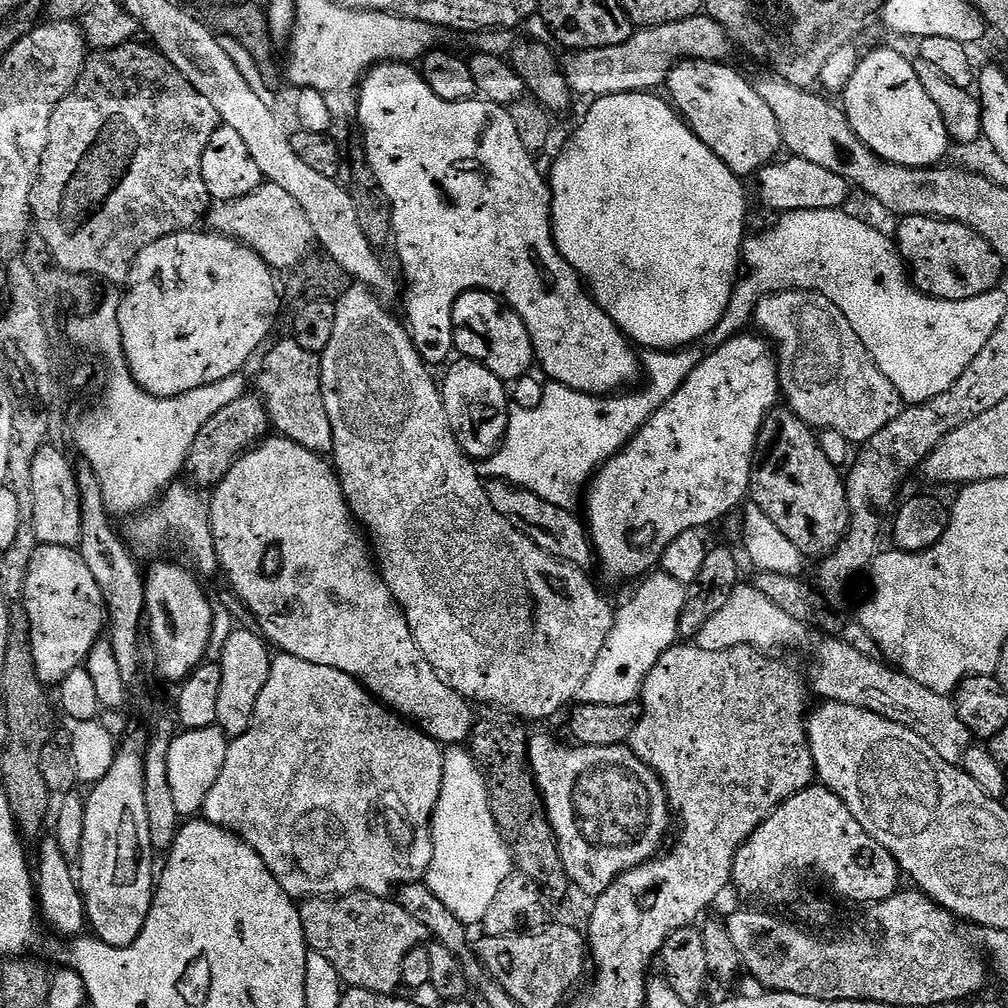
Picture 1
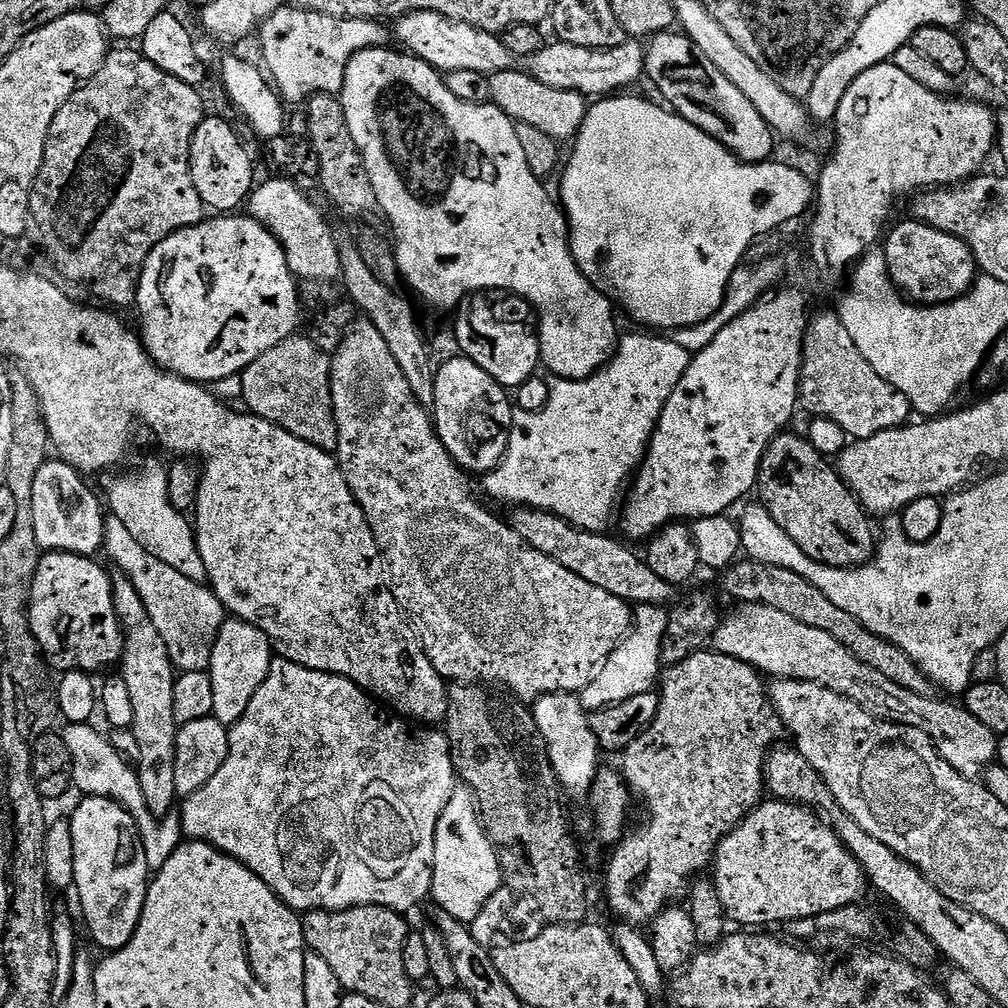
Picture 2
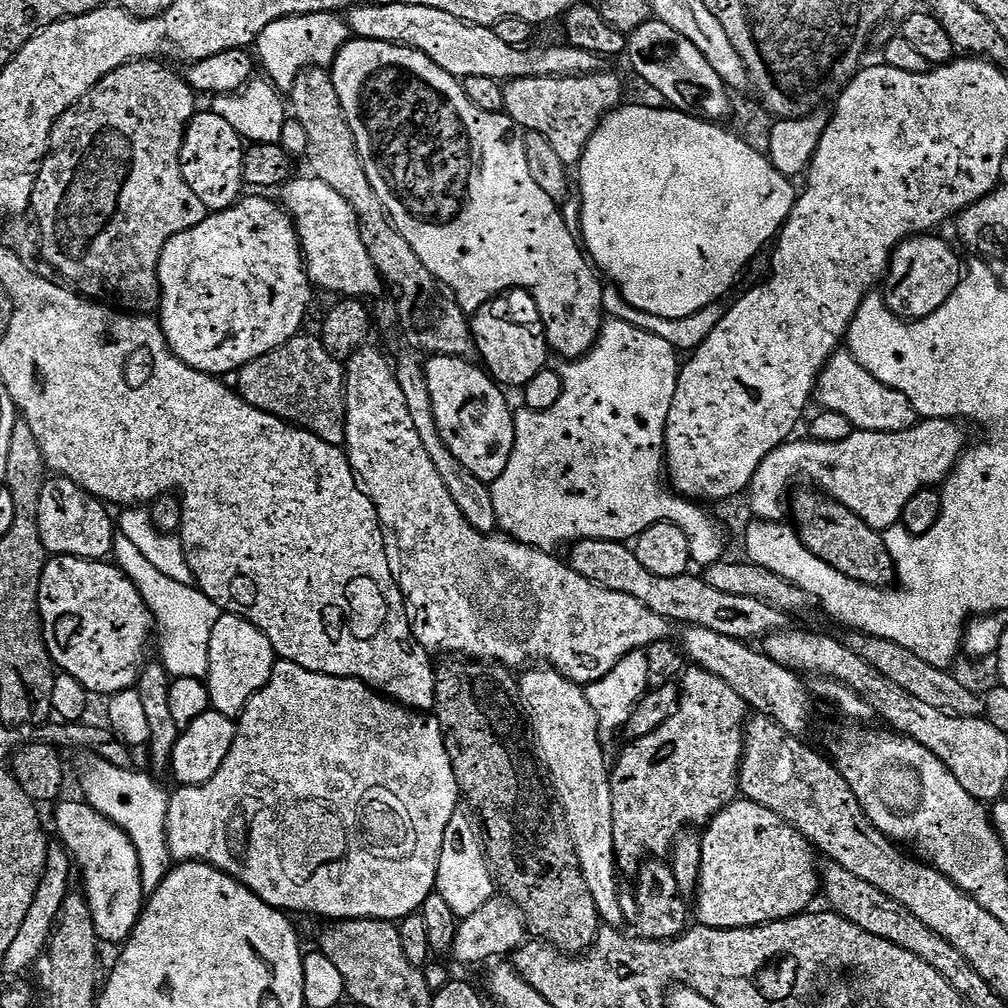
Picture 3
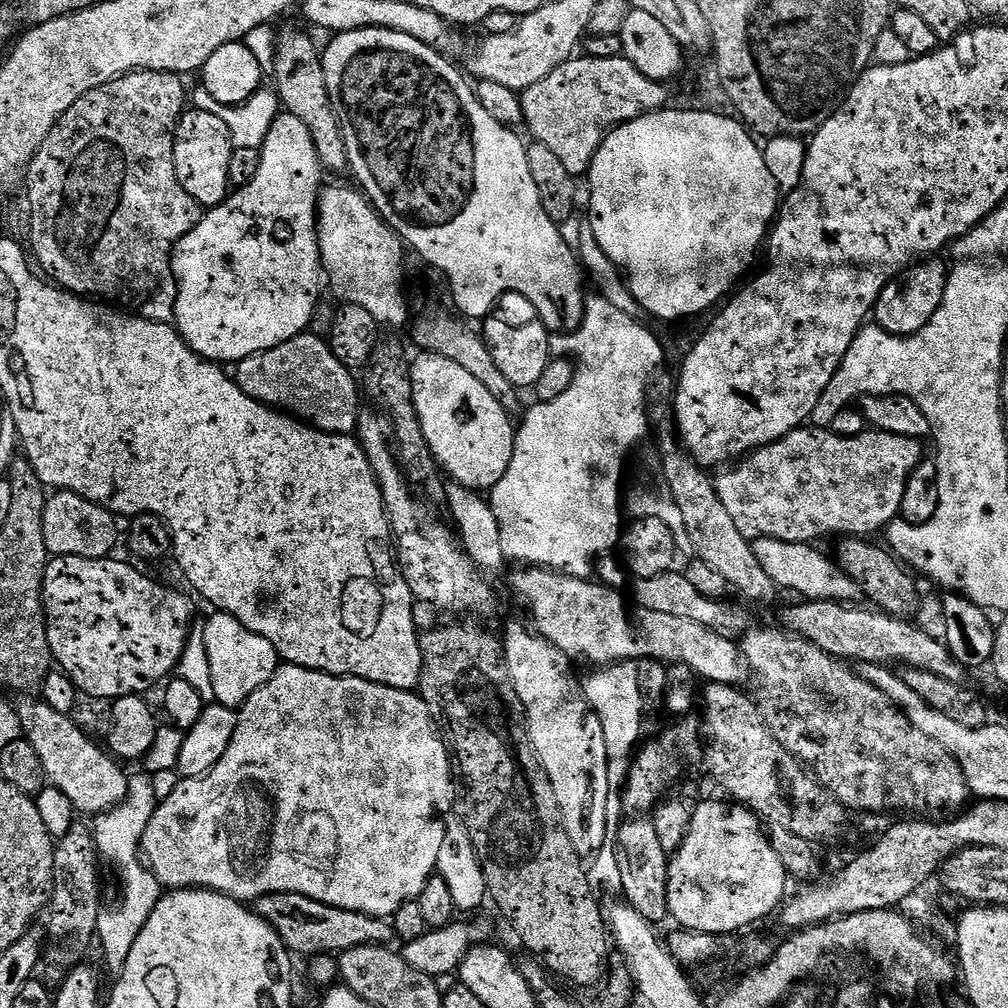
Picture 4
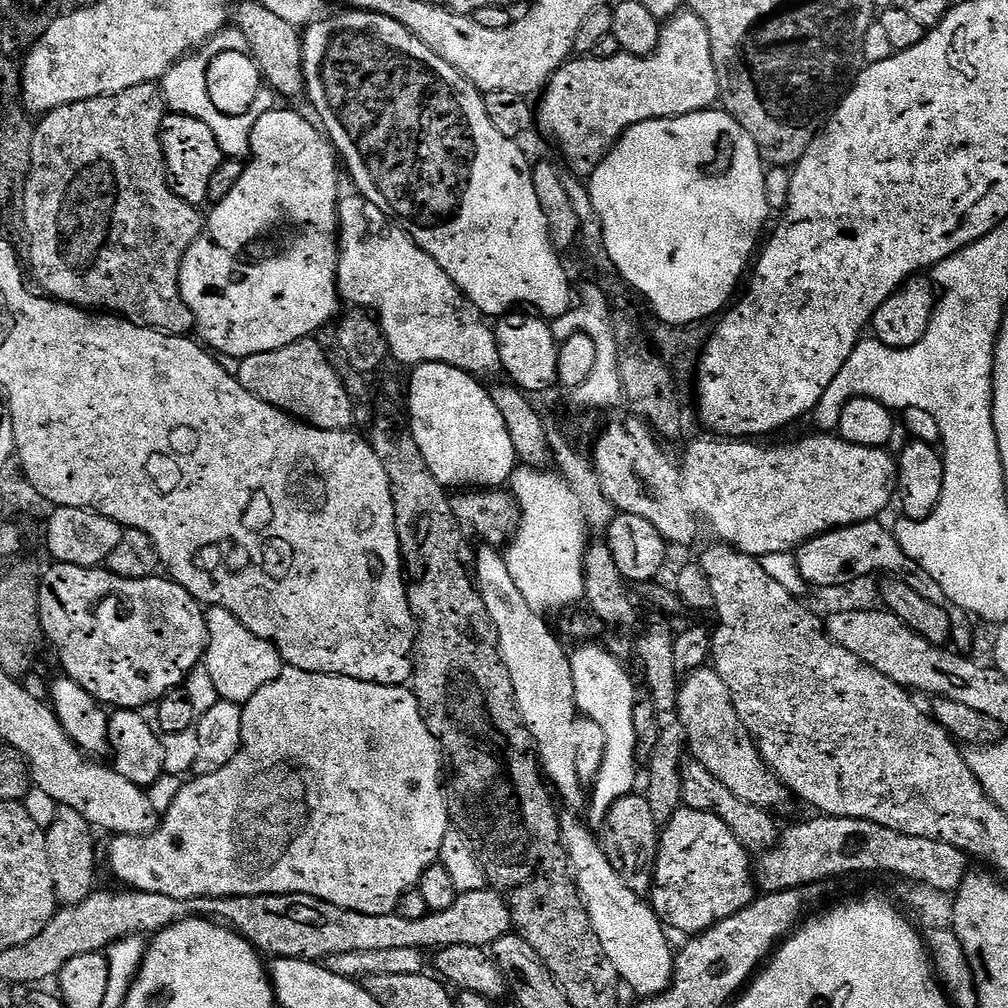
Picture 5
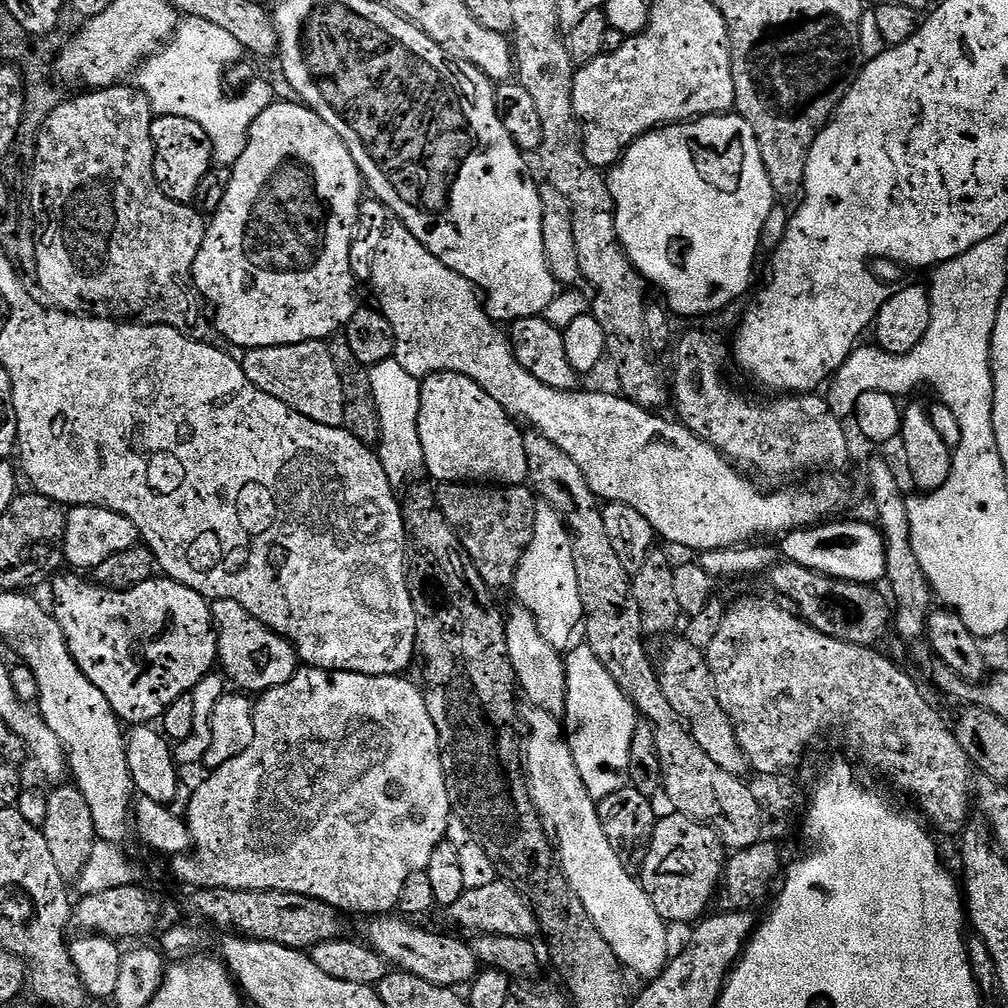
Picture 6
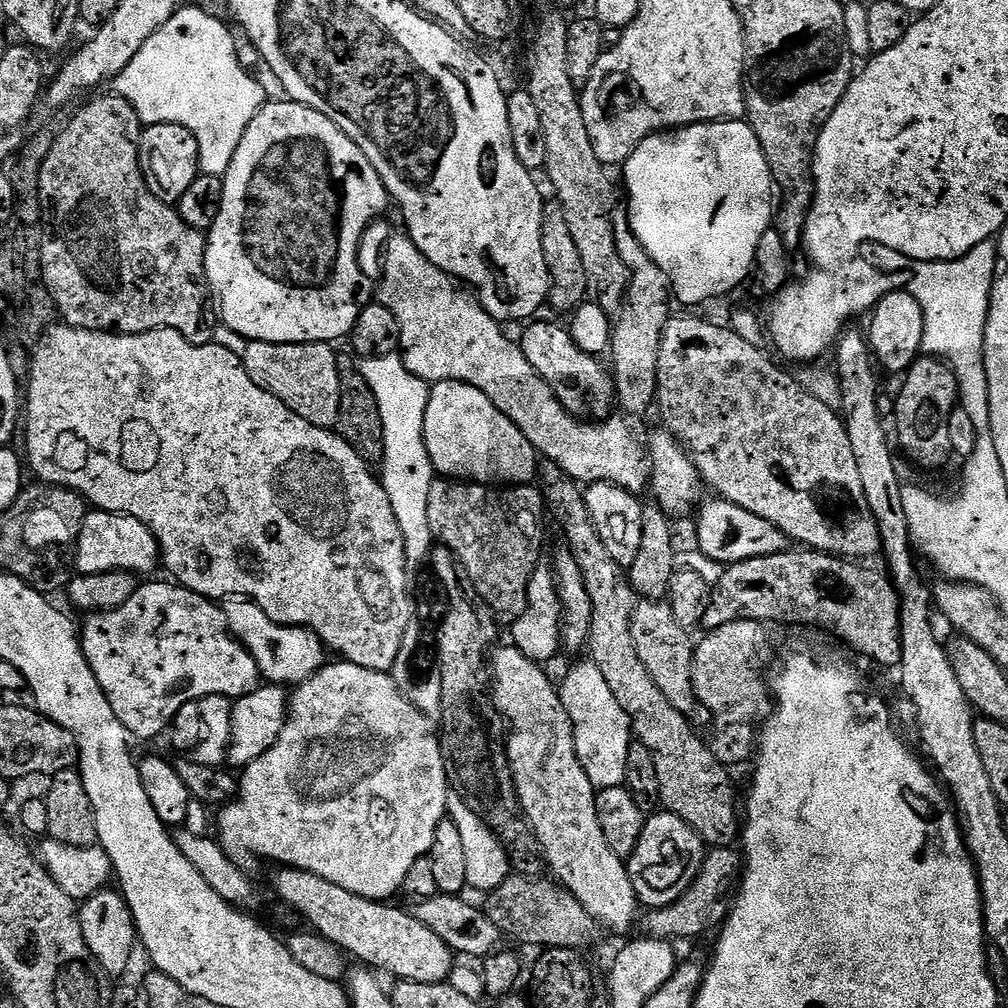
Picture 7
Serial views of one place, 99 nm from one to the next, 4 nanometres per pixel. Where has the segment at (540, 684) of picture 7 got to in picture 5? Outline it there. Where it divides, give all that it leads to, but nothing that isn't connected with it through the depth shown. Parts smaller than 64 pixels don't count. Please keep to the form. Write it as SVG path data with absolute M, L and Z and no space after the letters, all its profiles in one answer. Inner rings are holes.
M565 819L562 839L568 850L576 887L583 895L584 906L602 942L602 950L607 960L614 962L621 981L627 987L629 984L637 992L637 997L658 996L672 985L674 948L668 945L669 933L651 903L641 893L630 890L626 882L622 882L618 870L614 870L608 855L604 853L604 845L597 833L595 836L591 832L593 829L585 824L580 820Z

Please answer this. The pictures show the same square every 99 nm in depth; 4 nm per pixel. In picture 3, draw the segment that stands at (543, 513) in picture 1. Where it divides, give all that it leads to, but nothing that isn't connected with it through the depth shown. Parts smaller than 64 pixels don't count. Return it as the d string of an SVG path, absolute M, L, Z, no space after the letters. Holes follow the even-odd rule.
M577 540L567 552L566 562L582 574L586 582L594 582L594 586L602 590L630 594L630 598L638 598L646 610L654 610L654 614L670 622L676 623L677 620L680 626L705 628L714 630L714 634L726 634L726 638L758 642L773 632L787 629L790 624L790 617L782 610L774 610L774 606L766 606L766 602L758 602L758 598L721 594L699 575L658 578L658 574L650 574L650 570L638 562L635 551L627 543L618 540Z

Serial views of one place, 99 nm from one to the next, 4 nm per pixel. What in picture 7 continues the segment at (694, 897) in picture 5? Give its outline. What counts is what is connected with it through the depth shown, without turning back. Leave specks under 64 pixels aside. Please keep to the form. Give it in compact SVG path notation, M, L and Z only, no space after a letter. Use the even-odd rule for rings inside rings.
M667 810L657 811L649 815L644 822L642 838L638 838L638 846L632 856L627 857L628 877L634 886L637 901L645 909L670 906L694 882L704 864L706 845L704 839L682 818Z

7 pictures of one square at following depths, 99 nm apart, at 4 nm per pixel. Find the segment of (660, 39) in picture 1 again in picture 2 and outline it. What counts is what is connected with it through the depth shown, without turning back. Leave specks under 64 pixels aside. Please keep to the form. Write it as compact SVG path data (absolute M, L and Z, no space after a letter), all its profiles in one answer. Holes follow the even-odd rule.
M625 39L622 46L613 48L587 48L559 42L545 43L526 61L529 76L542 82L542 86L554 86L554 90L574 90L585 98L604 98L609 94L628 90L639 76L645 75L644 54L646 48L639 39Z

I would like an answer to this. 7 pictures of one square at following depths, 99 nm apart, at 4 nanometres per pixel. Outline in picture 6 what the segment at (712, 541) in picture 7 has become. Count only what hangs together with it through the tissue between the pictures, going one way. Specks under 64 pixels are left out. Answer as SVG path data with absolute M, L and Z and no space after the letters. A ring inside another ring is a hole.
M835 520L821 522L810 528L792 529L779 541L779 555L787 563L806 566L806 570L814 570L835 580L879 585L884 580L886 570L884 536L879 527L872 522L867 524L864 520Z

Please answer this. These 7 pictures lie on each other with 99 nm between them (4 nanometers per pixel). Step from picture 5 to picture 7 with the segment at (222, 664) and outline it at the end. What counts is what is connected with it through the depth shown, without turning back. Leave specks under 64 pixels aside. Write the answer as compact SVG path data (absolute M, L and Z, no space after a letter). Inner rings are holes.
M232 598L223 605L228 631L254 658L261 677L272 686L304 684L326 663L326 649L320 639L306 628L288 628L274 622L250 600Z

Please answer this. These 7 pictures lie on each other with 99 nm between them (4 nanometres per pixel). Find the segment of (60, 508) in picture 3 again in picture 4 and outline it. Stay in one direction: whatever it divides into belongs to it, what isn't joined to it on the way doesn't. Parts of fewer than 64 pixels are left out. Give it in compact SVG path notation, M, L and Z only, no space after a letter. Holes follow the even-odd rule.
M53 491L46 502L44 511L44 537L46 538L46 550L49 557L73 556L74 558L90 558L91 560L103 560L113 555L112 547L116 544L117 517L107 508L98 506L86 498L82 498L76 492Z

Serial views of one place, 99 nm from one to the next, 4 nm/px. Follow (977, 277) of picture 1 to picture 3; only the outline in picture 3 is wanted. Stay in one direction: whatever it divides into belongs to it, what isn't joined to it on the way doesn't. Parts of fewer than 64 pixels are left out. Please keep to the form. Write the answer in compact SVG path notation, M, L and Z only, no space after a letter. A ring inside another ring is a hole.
M936 234L909 236L892 251L892 261L882 281L884 305L901 320L921 320L934 314L954 294L961 275L962 260L960 264L955 250L946 241L939 240Z

